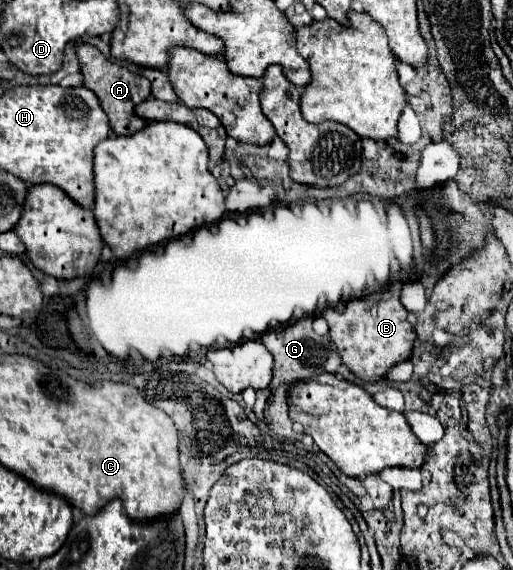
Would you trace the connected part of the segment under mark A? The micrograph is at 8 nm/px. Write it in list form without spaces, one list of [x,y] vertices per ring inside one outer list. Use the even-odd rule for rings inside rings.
[[[78,45],[76,47],[76,57],[80,63],[80,73],[82,73],[82,83],[96,93],[100,107],[110,119],[110,127],[116,135],[132,135],[146,127],[146,121],[140,119],[134,113],[134,107],[150,97],[150,81],[142,75],[132,73],[130,69],[124,69],[110,59],[106,59],[94,45]]]

